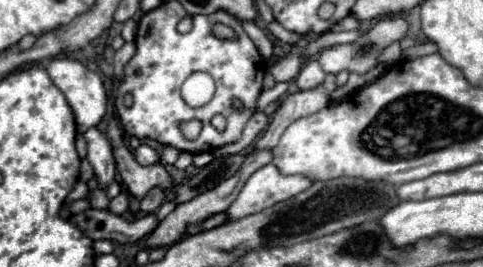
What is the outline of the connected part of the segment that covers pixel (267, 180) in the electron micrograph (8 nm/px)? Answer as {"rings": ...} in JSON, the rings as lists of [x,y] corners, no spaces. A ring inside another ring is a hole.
{"rings":[[[267,164],[245,182],[245,186],[239,192],[239,196],[235,198],[235,202],[227,208],[227,212],[225,212],[227,222],[255,214],[277,202],[285,202],[287,198],[293,198],[295,194],[307,190],[309,186],[311,186],[309,178],[283,176],[273,164]]]}

